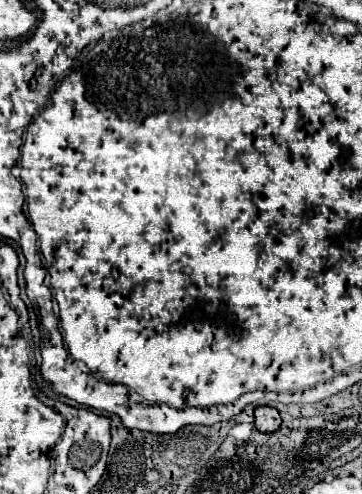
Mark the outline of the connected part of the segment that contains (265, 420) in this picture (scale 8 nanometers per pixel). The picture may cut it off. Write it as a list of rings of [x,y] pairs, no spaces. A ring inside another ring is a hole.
[[[256,407],[254,415],[256,415],[254,425],[256,425],[256,429],[262,431],[262,433],[272,433],[272,431],[276,431],[276,429],[280,427],[280,423],[282,423],[280,413],[278,413],[274,407]]]

